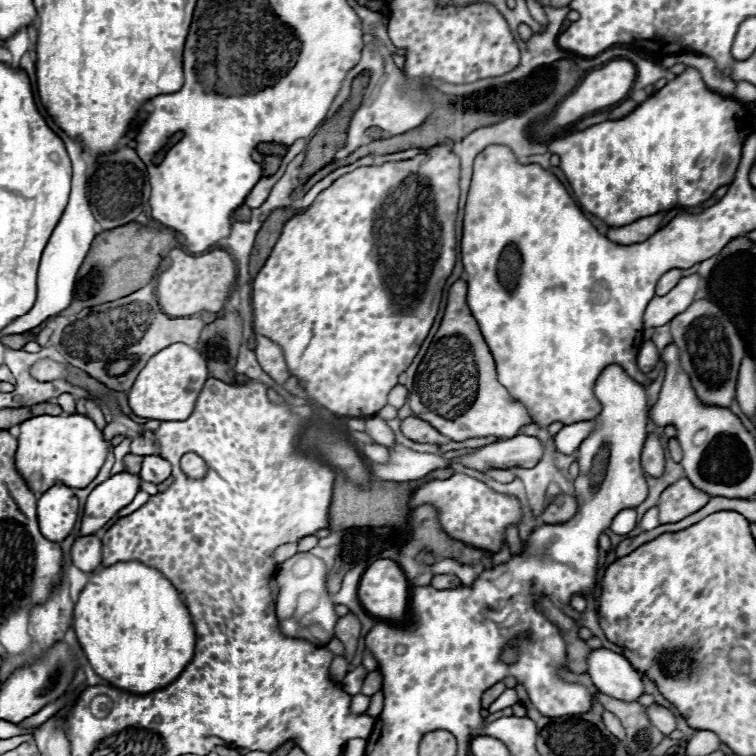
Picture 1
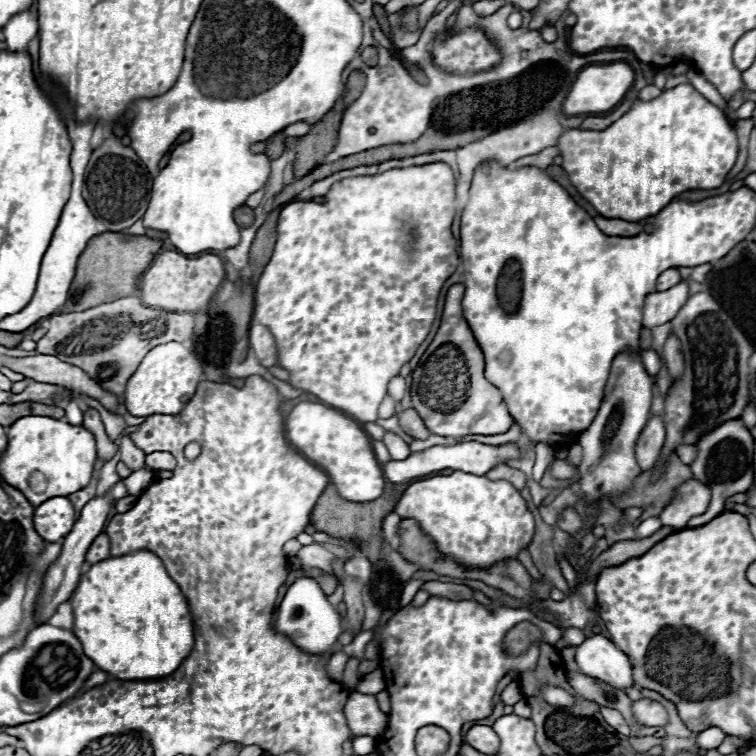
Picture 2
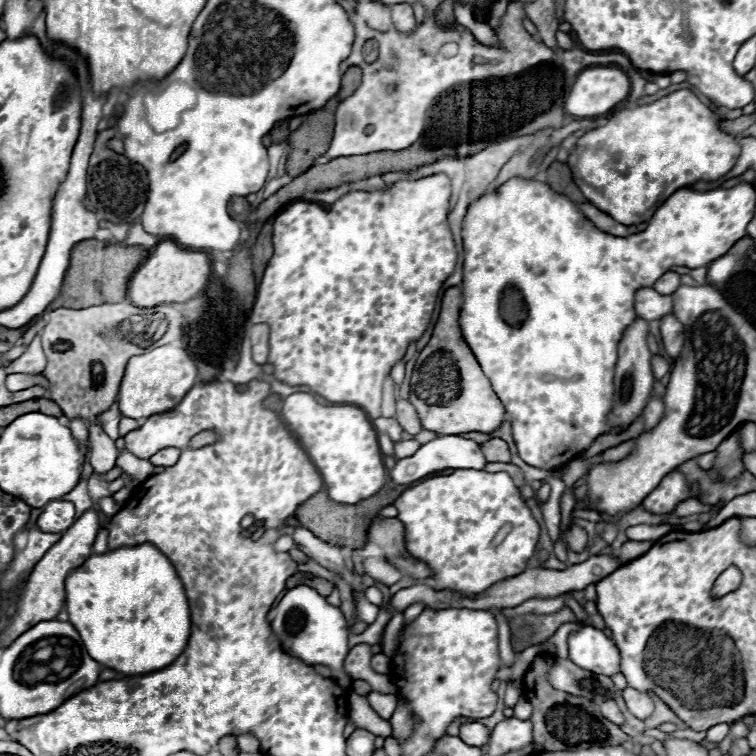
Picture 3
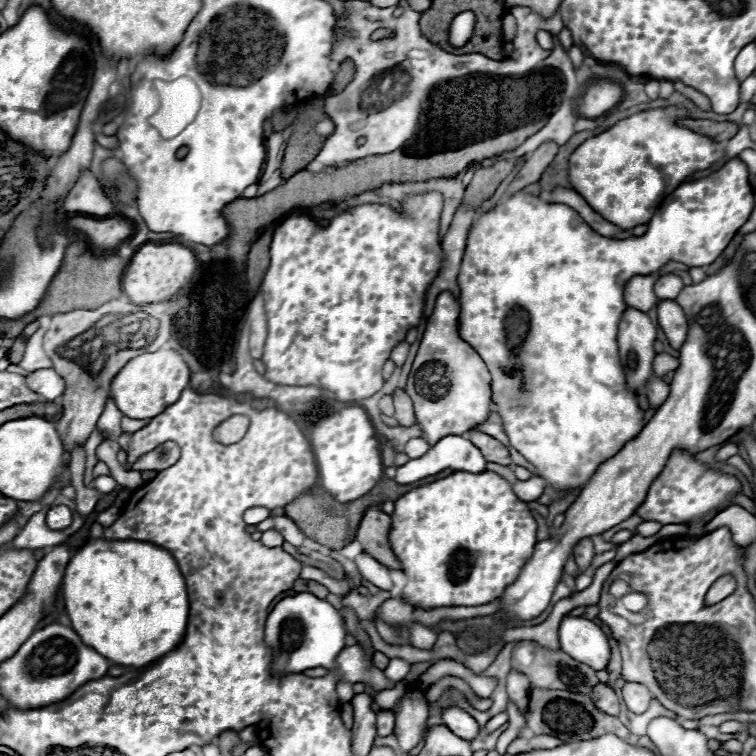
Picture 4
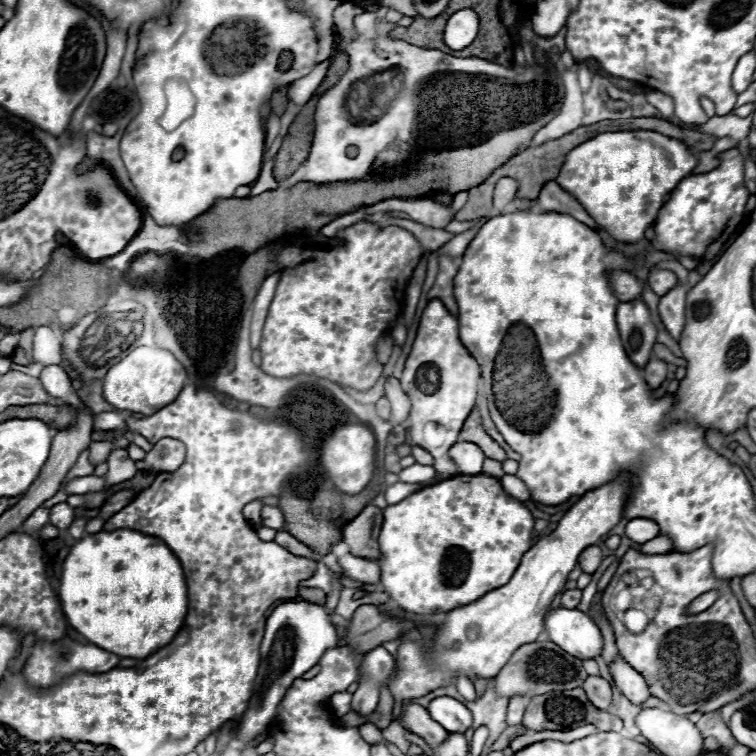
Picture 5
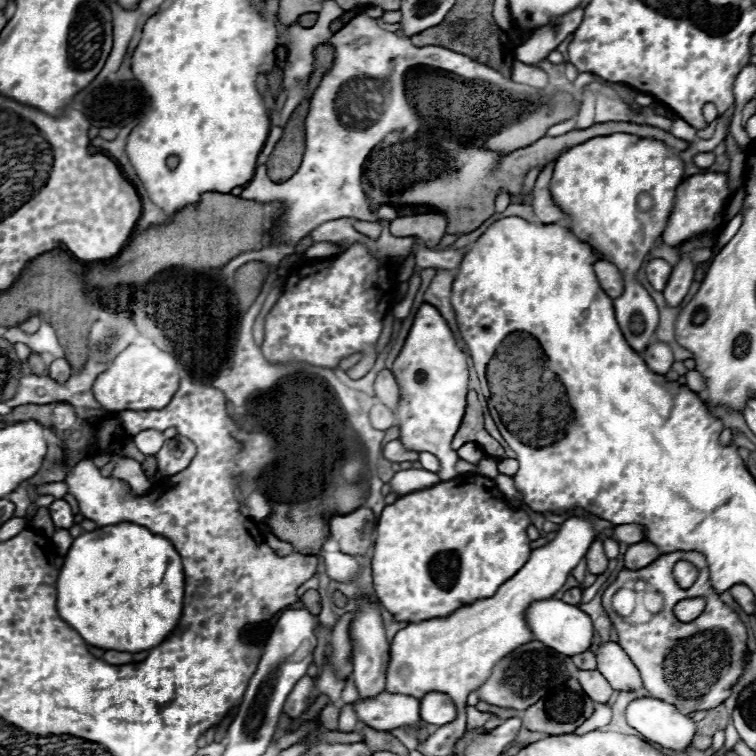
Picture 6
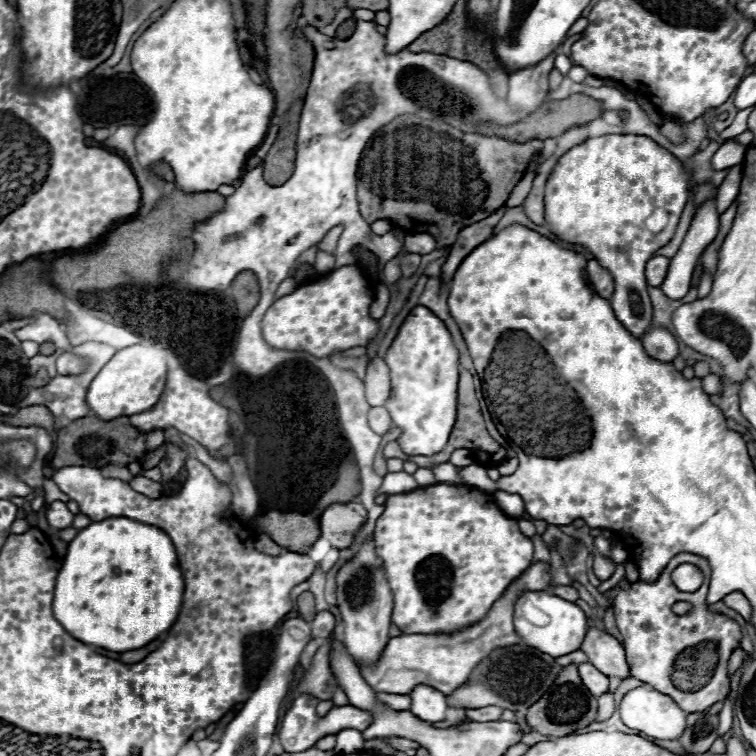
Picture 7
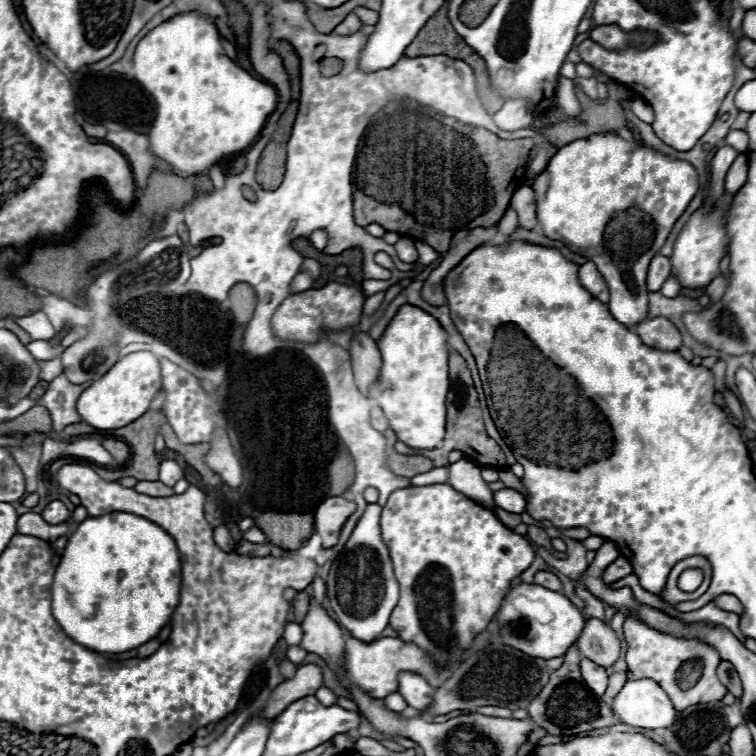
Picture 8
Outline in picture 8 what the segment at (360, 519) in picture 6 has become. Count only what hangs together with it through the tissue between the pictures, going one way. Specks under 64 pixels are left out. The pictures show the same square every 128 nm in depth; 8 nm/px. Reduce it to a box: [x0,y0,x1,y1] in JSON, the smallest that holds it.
[316,496,356,548]

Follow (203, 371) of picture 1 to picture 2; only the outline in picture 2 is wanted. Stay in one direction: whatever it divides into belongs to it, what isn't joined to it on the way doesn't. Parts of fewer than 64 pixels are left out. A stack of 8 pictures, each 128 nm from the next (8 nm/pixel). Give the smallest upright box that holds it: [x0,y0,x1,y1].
[124,342,202,416]

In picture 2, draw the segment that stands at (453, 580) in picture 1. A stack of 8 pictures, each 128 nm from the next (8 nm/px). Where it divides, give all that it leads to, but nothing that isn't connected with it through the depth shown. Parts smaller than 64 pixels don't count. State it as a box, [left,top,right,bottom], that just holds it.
[422,580,472,600]

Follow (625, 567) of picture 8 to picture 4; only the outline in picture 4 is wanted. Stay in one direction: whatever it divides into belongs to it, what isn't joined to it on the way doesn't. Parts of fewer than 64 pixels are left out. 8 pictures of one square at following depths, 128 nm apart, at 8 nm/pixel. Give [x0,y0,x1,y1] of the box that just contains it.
[574,538,594,570]

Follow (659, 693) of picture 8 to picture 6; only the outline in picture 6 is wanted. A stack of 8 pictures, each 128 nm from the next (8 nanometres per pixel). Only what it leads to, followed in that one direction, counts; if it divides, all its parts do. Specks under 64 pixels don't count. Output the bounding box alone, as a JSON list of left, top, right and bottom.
[626,698,696,752]

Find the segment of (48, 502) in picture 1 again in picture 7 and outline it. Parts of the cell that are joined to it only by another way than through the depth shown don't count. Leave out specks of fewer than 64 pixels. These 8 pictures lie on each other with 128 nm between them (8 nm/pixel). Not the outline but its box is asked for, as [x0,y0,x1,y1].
[46,502,74,530]

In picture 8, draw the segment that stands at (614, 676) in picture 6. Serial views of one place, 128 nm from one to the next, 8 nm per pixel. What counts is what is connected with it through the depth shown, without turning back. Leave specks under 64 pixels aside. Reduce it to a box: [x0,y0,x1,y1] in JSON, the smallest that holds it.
[578,620,620,666]

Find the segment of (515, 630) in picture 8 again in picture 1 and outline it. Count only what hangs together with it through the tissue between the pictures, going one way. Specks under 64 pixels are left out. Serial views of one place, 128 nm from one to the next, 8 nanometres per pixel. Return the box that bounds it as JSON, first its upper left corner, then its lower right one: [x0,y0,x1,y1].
[588,650,644,702]

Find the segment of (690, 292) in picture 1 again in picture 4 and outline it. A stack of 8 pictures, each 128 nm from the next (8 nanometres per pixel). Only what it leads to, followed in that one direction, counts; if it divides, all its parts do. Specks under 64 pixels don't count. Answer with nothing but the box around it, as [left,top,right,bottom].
[624,276,662,312]

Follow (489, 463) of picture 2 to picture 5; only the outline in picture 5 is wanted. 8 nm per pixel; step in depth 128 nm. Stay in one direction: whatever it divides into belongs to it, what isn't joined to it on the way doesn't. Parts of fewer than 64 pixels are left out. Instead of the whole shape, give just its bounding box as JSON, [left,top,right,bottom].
[400,442,484,484]

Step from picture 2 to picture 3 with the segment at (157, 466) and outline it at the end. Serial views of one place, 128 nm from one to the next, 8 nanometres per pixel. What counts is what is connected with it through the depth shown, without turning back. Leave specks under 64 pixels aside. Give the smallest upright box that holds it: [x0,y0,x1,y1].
[150,448,180,466]

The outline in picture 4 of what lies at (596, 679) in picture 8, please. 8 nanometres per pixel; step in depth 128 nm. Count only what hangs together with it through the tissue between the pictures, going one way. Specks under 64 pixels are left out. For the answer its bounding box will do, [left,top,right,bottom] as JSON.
[592,682,618,716]

